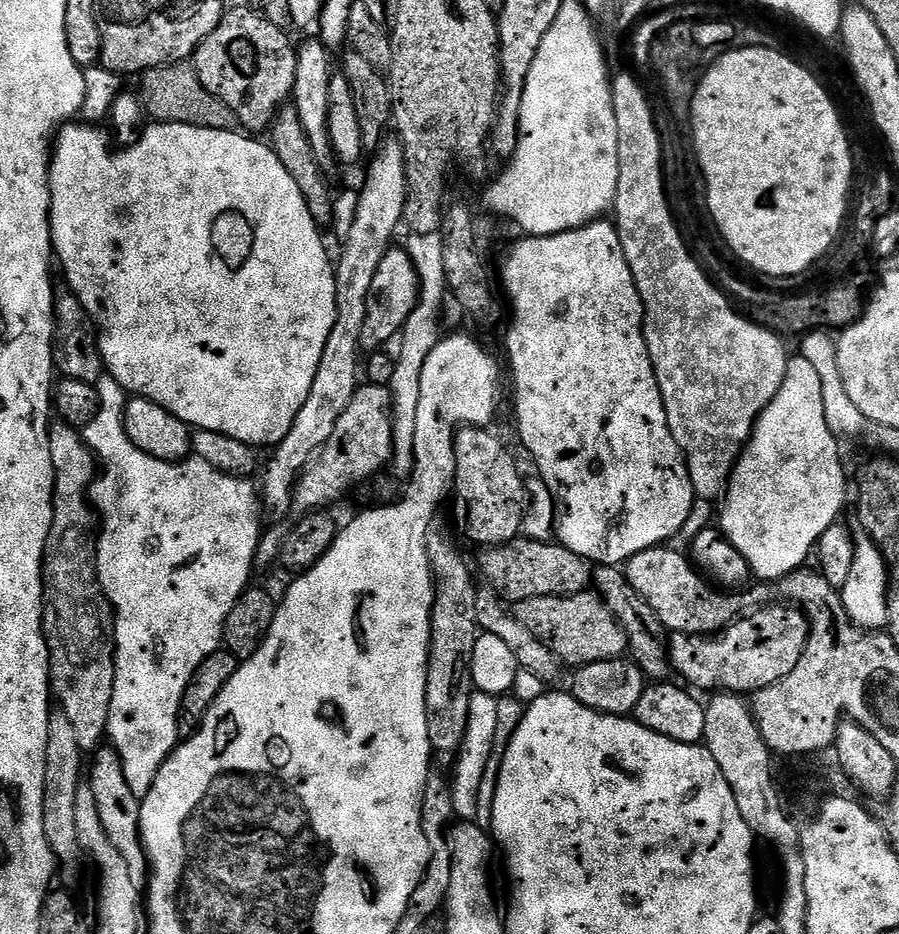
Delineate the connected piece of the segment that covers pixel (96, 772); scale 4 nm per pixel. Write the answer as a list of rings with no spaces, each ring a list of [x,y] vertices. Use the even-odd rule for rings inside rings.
[[[111,746],[97,748],[90,764],[91,768],[93,764],[92,773],[90,768],[86,782],[94,794],[94,803],[97,804],[98,814],[102,817],[102,826],[106,826],[106,834],[112,845],[117,847],[118,854],[126,858],[126,866],[130,866],[130,878],[134,878],[137,886],[147,885],[150,869],[148,856],[144,853],[144,843],[140,841],[141,797],[136,796],[134,790],[130,790],[130,785],[126,783],[126,773],[122,771],[122,762],[115,748]]]

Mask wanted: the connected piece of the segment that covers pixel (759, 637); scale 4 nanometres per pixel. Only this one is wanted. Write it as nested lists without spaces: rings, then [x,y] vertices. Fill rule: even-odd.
[[[771,604],[733,620],[721,632],[710,636],[671,633],[666,640],[668,660],[672,663],[675,675],[680,675],[679,679],[689,689],[701,688],[707,694],[717,690],[724,694],[751,694],[780,681],[798,666],[798,661],[808,645],[808,634],[808,620],[800,609],[789,604]]]

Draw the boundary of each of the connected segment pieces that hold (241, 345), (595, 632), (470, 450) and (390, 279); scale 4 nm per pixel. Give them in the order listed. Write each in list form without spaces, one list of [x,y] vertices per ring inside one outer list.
[[[69,122],[59,129],[50,157],[48,185],[52,191],[52,247],[54,256],[58,264],[64,267],[65,277],[63,276],[63,279],[71,288],[72,293],[82,302],[82,306],[92,317],[98,329],[100,357],[104,360],[107,375],[114,377],[124,387],[125,393],[132,396],[141,396],[158,406],[162,406],[162,410],[174,414],[174,418],[178,418],[182,423],[188,425],[189,429],[218,430],[218,434],[230,434],[230,438],[238,438],[238,442],[246,442],[253,446],[261,446],[260,444],[275,446],[279,444],[280,441],[286,438],[290,426],[294,426],[294,418],[298,418],[298,410],[302,410],[302,406],[310,394],[310,386],[314,386],[314,374],[318,374],[318,362],[322,362],[322,350],[326,350],[326,338],[330,338],[330,330],[334,330],[334,318],[336,317],[336,269],[334,260],[333,257],[328,257],[328,252],[324,249],[324,240],[320,237],[321,229],[306,206],[306,198],[302,198],[302,190],[298,190],[298,182],[294,182],[294,178],[290,178],[286,166],[282,166],[282,162],[267,143],[259,144],[256,141],[259,139],[248,134],[241,134],[239,131],[223,132],[222,130],[210,130],[209,128],[199,128],[189,124],[152,122],[139,133],[131,144],[121,147],[119,149],[121,152],[112,152],[111,146],[108,145],[107,134],[99,132],[99,130],[99,127],[89,126],[84,122]]]
[[[595,591],[579,592],[573,596],[547,596],[526,598],[514,604],[514,615],[538,642],[542,642],[556,655],[561,665],[579,666],[603,660],[618,660],[625,655],[628,639],[622,626],[610,614]]]
[[[465,426],[457,431],[455,440],[455,485],[454,494],[465,511],[462,516],[462,528],[468,539],[479,547],[496,547],[519,535],[519,528],[524,524],[524,505],[526,498],[523,481],[518,476],[518,470],[505,446],[489,429]]]
[[[393,246],[383,256],[378,266],[378,274],[374,276],[366,300],[366,319],[360,335],[360,346],[363,351],[383,349],[388,340],[397,337],[404,329],[406,318],[413,313],[417,299],[420,297],[420,279],[414,270],[413,260],[407,249]]]

